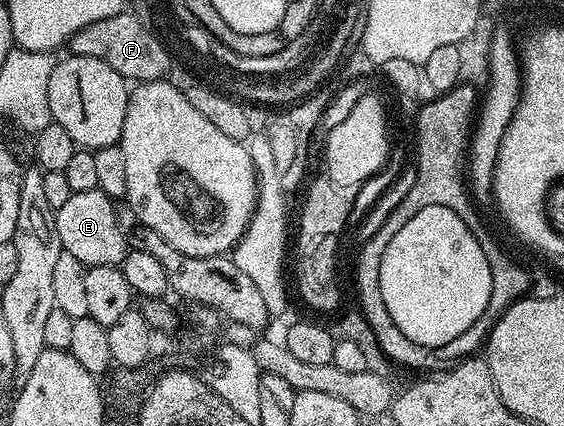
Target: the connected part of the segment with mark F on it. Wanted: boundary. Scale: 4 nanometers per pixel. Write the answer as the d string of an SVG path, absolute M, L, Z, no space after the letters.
M120 18L107 20L105 24L84 25L69 41L68 51L80 57L96 57L104 65L112 65L128 81L148 83L152 79L161 79L172 63L172 57L164 53L162 45L156 43L142 27L132 19Z

